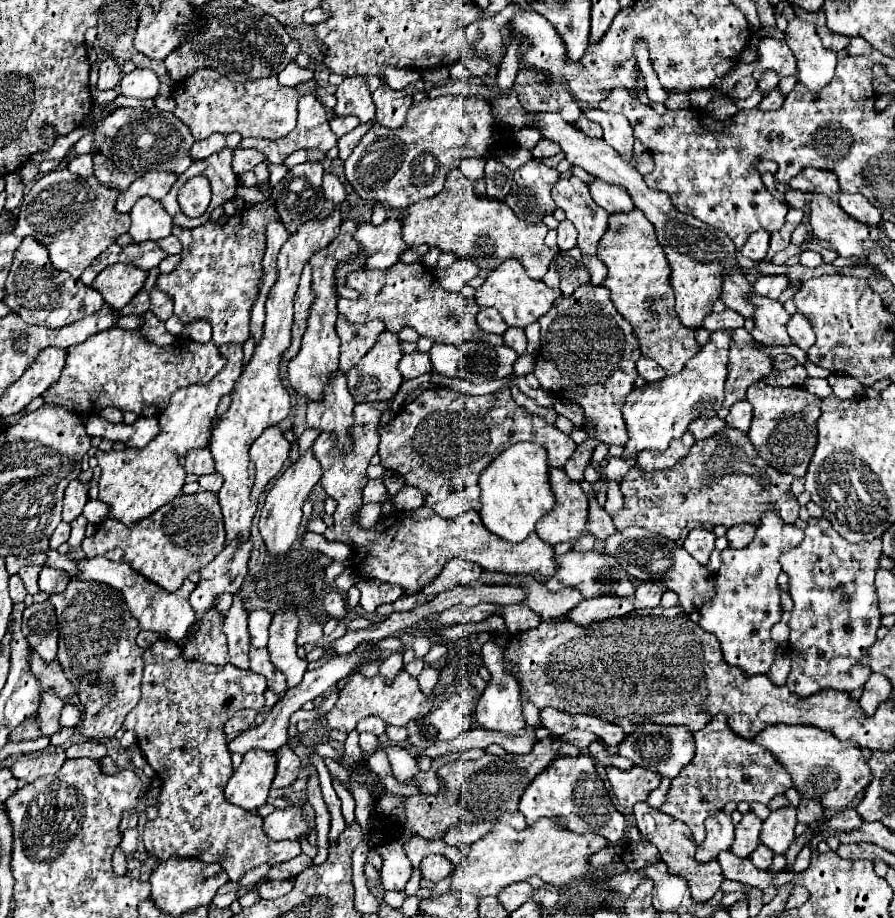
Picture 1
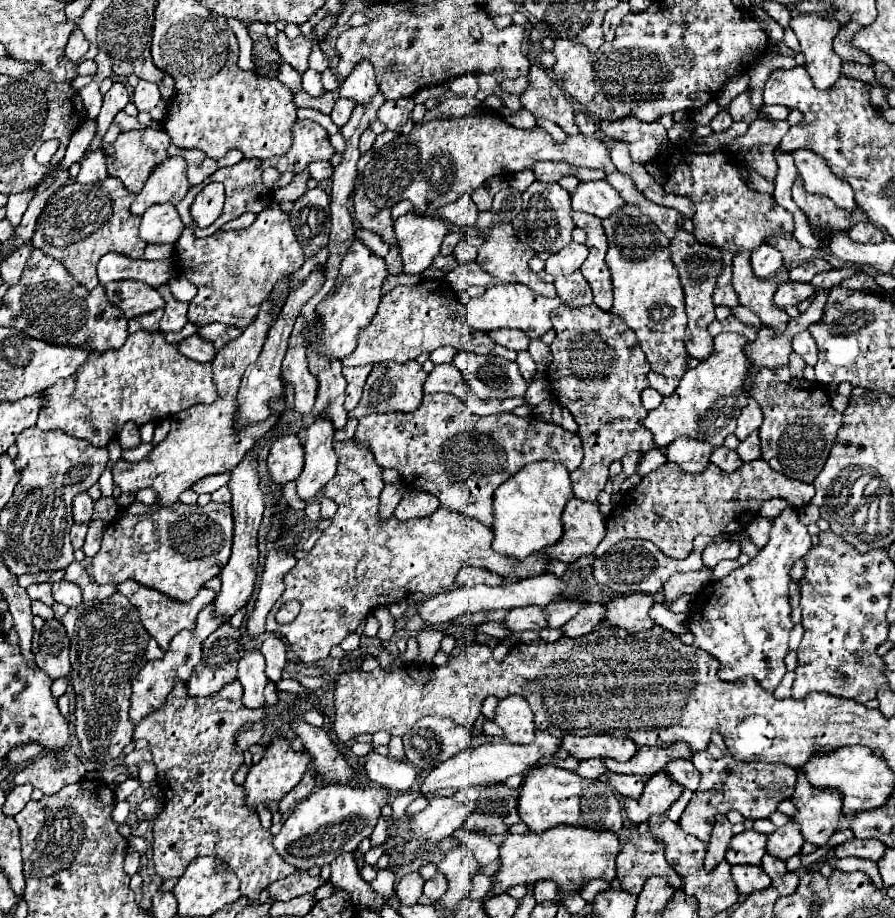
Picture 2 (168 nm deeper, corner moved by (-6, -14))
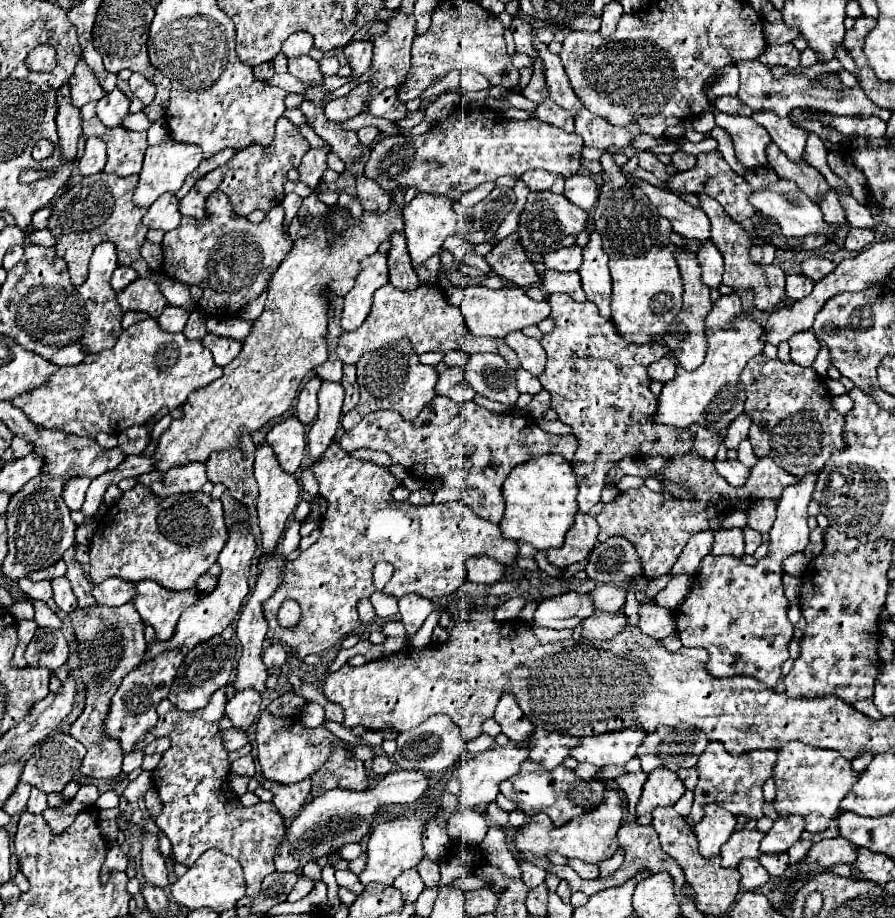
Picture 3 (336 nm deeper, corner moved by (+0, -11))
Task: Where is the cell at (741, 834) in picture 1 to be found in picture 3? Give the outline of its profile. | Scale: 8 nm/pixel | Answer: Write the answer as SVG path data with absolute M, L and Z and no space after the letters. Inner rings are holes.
M733 831L729 841L723 845L721 849L721 865L723 867L737 867L741 859L757 859L761 855L759 851L759 843L765 837L765 833L761 831Z

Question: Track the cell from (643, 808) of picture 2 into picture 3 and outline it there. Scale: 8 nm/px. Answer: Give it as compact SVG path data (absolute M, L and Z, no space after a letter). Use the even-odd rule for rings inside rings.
M655 769L649 773L641 799L637 803L637 815L651 813L655 807L669 807L685 793L683 781L679 781L675 771Z

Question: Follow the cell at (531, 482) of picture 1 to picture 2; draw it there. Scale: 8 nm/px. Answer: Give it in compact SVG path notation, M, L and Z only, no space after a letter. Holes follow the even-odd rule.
M533 462L503 482L495 492L495 540L493 550L499 554L527 558L547 546L557 544L563 536L561 514L571 500L569 470L559 462Z

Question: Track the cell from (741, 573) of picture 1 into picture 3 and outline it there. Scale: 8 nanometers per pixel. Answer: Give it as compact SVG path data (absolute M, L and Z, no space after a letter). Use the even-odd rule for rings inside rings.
M815 475L803 477L797 485L785 487L779 503L777 503L777 519L771 529L771 539L767 543L769 553L757 561L757 565L743 565L737 557L715 557L707 555L703 559L703 569L699 577L695 577L689 595L683 605L677 609L677 633L683 647L703 647L709 651L707 671L713 677L731 677L731 675L753 675L763 681L767 687L775 687L781 677L781 665L789 659L787 645L793 635L793 625L787 619L789 601L783 593L783 559L789 555L803 551L809 543L809 527L807 527L807 505L811 501L811 493L815 487Z

